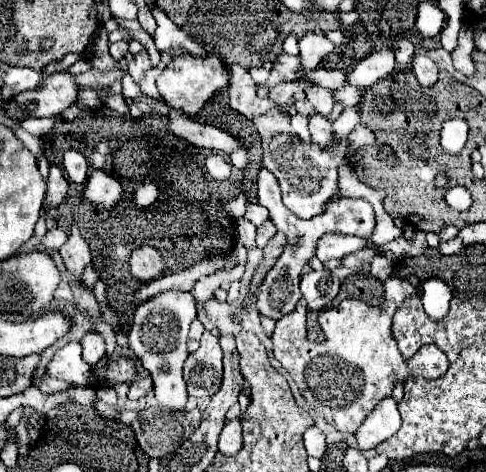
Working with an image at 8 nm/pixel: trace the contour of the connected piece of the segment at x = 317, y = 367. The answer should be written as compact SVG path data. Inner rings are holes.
M378 255L372 261L370 275L384 287L382 303L370 305L360 299L344 299L336 307L328 307L328 313L322 313L322 343L308 339L308 305L304 299L298 301L292 315L286 315L276 323L276 331L272 335L276 361L292 375L312 413L348 435L354 435L378 401L392 393L396 381L406 381L408 377L436 379L450 367L446 353L436 345L424 345L412 359L404 361L392 337L390 325L396 305L400 305L406 295L412 295L416 287L394 275L394 269L384 255Z

